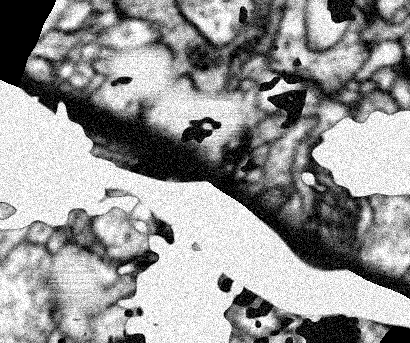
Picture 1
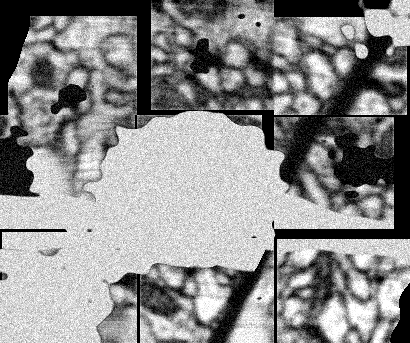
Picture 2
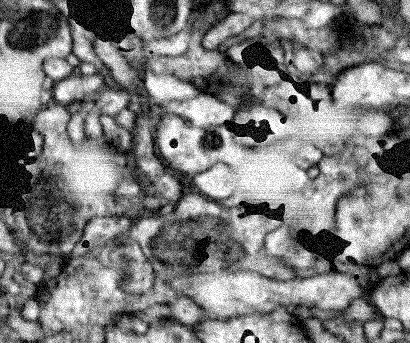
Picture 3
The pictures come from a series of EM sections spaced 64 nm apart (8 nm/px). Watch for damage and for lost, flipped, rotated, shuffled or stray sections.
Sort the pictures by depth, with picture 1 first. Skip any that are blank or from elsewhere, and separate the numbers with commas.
1, 2, 3

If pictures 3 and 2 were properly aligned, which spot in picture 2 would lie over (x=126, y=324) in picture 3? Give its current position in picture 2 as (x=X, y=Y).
(x=78, y=77)

